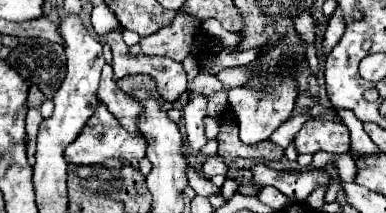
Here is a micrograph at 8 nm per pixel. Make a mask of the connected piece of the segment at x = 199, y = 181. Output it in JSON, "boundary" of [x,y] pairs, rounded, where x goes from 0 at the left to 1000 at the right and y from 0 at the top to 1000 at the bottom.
{"boundary":[[[487,779],[487,864],[503,883],[503,901],[508,911],[518,911],[518,920],[549,920],[549,911],[570,911],[570,892],[565,883],[554,883],[549,873],[549,854],[539,845],[539,836],[528,836],[528,826],[518,826],[513,808],[503,808],[503,789],[497,779]]]}

